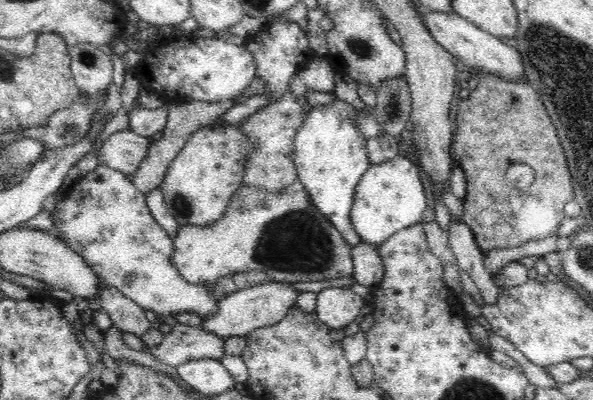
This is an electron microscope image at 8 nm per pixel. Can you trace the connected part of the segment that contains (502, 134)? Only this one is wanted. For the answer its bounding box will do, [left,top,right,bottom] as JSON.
[452,72,574,253]

